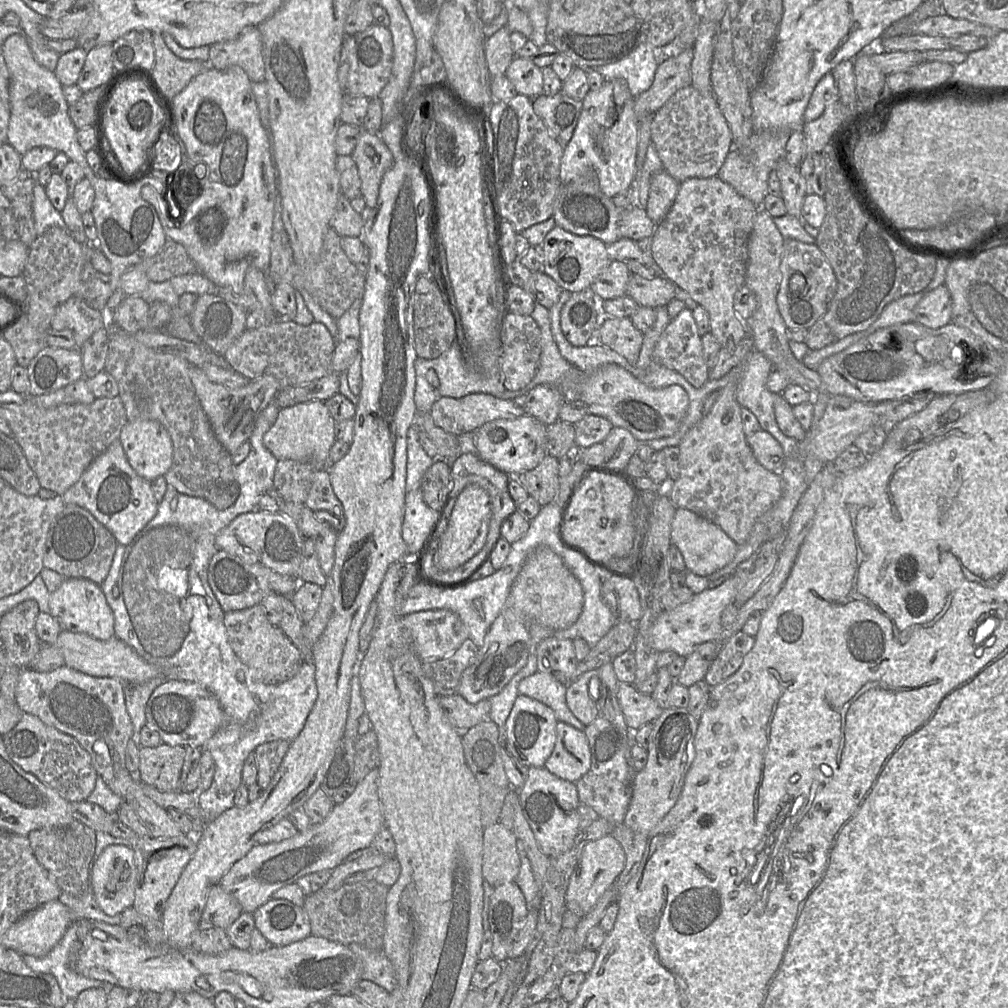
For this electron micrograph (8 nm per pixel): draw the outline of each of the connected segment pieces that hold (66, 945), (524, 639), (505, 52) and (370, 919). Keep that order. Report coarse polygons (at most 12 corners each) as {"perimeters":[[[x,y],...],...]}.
{"perimeters":[[[73,922],[42,957],[24,955],[36,973],[53,976],[71,1002],[84,990],[111,985],[76,971],[80,948]],[[537,547],[457,694],[498,694],[536,645],[530,627],[570,627],[584,594],[563,559]],[[505,25],[486,39],[491,78],[504,74],[517,56]],[[310,874],[311,934],[382,949],[389,887],[372,880],[322,889]]]}

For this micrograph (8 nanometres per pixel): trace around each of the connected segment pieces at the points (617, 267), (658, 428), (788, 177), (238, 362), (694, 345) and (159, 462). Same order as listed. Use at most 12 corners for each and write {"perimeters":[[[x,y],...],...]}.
{"perimeters":[[[613,260],[589,290],[604,300],[626,296],[631,275]],[[616,364],[586,375],[590,414],[639,442],[673,435],[682,387],[650,387]],[[783,159],[775,171],[787,212],[801,217],[807,192],[799,167]],[[248,313],[223,358],[248,380],[300,386],[333,374],[320,322]],[[691,309],[668,323],[653,359],[695,388],[709,380]],[[129,421],[119,441],[152,482],[170,470],[172,440],[157,421]]]}

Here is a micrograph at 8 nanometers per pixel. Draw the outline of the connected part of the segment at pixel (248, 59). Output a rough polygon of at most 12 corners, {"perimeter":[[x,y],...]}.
{"perimeter":[[246,27],[210,45],[208,67],[241,67],[264,81],[262,36]]}

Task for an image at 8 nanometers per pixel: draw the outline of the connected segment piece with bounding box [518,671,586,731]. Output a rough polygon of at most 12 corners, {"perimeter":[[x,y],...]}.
{"perimeter":[[539,671],[522,679],[518,694],[540,701],[559,722],[584,731],[567,706],[567,684]]}

